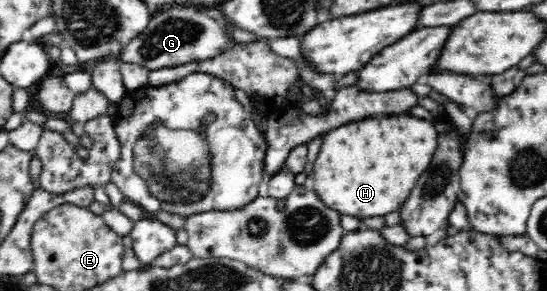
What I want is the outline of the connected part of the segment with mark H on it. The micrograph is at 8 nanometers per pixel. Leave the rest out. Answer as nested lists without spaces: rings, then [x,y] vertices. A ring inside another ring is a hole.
[[[373,116],[361,122],[351,122],[349,126],[341,125],[323,134],[323,142],[315,160],[316,196],[331,210],[341,215],[358,217],[359,220],[369,216],[385,216],[401,208],[401,204],[409,198],[413,186],[419,176],[431,162],[431,154],[435,152],[437,130],[431,122],[409,116]]]

